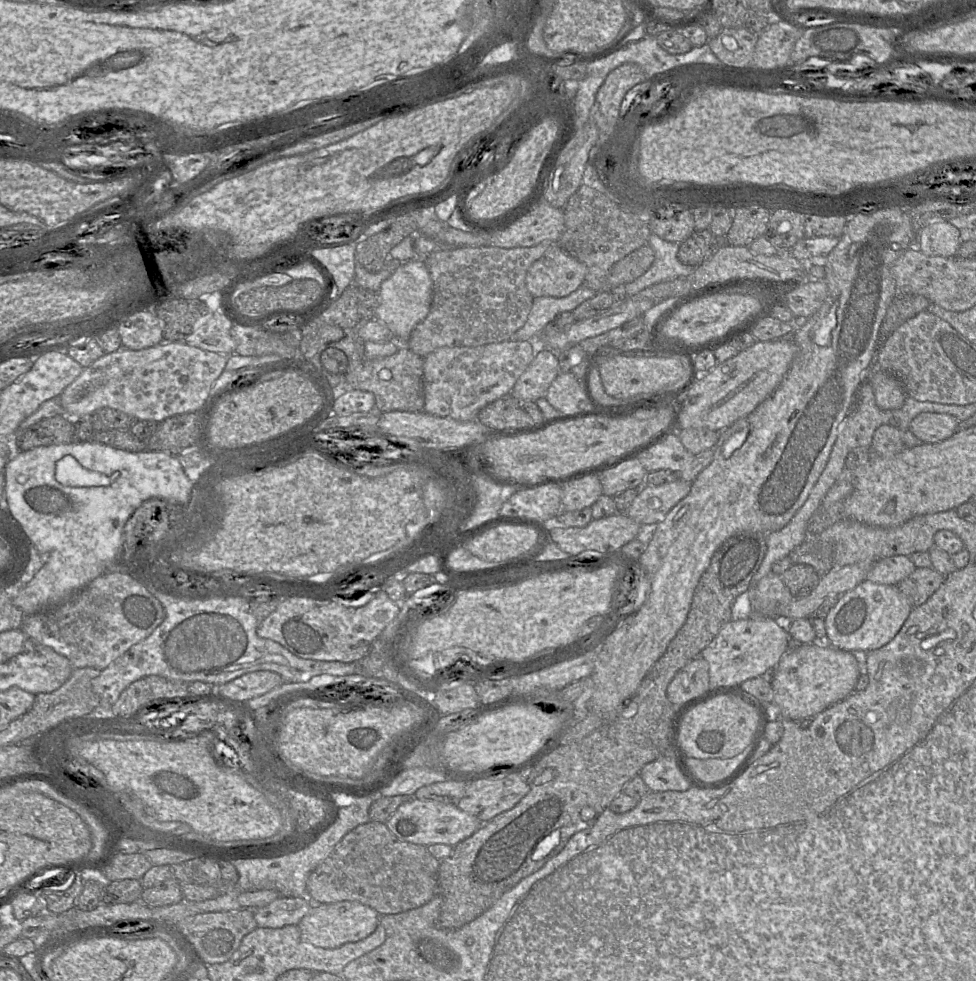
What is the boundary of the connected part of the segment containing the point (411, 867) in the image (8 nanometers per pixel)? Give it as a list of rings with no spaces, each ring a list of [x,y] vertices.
[[[364,822],[348,829],[333,847],[329,854],[316,866],[307,880],[306,897],[312,903],[334,903],[339,901],[358,901],[373,908],[380,916],[386,914],[397,914],[414,908],[418,908],[429,902],[436,895],[436,874],[439,867],[439,860],[431,855],[427,846],[398,840],[388,829],[385,823]]]

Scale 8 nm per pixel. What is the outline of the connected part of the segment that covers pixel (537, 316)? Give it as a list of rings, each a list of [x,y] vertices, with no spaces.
[[[582,284],[578,289],[565,297],[534,297],[525,324],[511,336],[510,340],[534,340],[556,315],[565,311],[572,312],[582,302],[595,296],[596,293],[595,290]]]

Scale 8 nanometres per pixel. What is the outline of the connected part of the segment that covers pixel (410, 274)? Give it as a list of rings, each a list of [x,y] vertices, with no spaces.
[[[416,257],[401,262],[398,269],[382,282],[377,294],[375,319],[389,328],[396,341],[405,342],[414,327],[428,315],[432,304],[433,282],[424,259]]]

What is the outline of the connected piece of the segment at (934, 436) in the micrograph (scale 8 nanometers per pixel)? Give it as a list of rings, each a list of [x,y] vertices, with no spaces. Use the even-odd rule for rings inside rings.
[[[923,412],[912,419],[909,430],[922,443],[938,443],[950,438],[959,427],[951,415]]]

